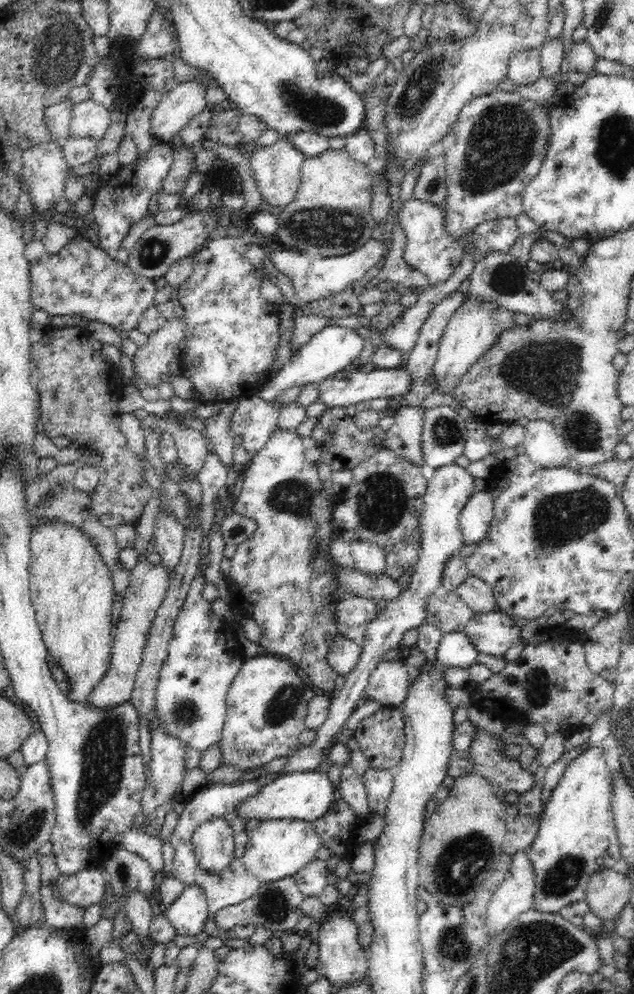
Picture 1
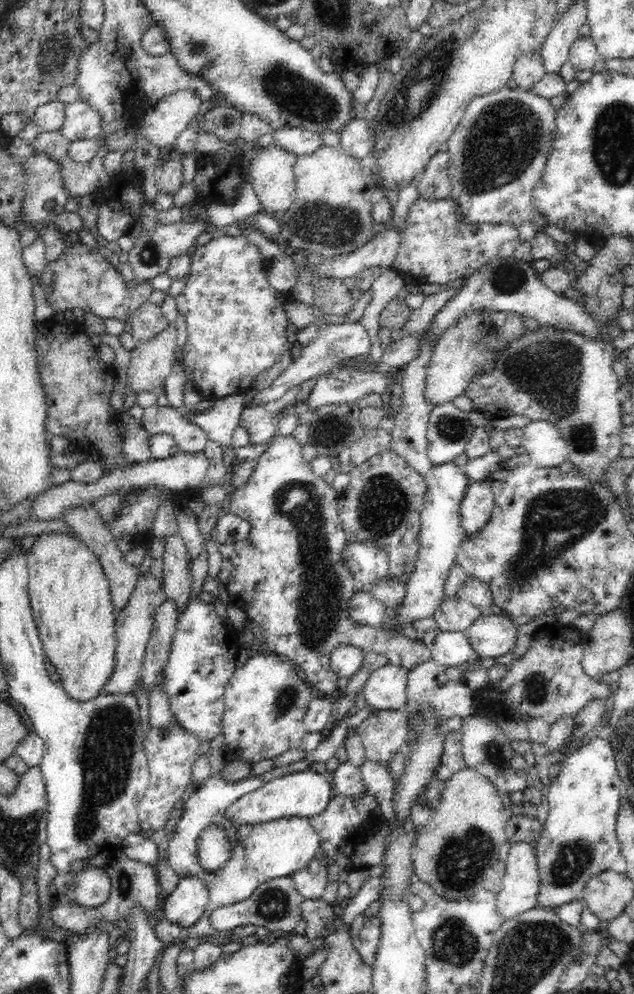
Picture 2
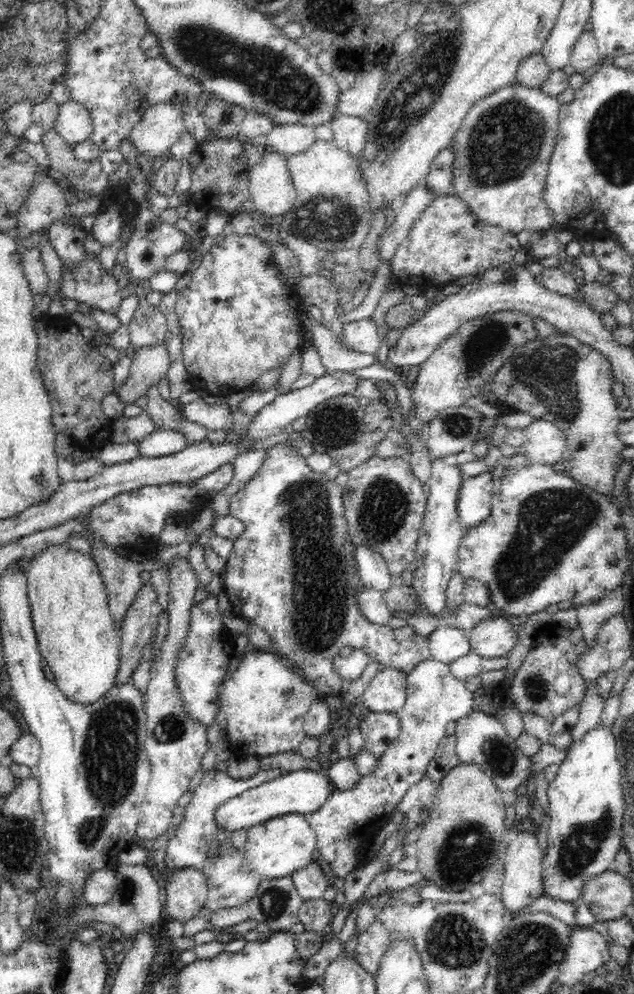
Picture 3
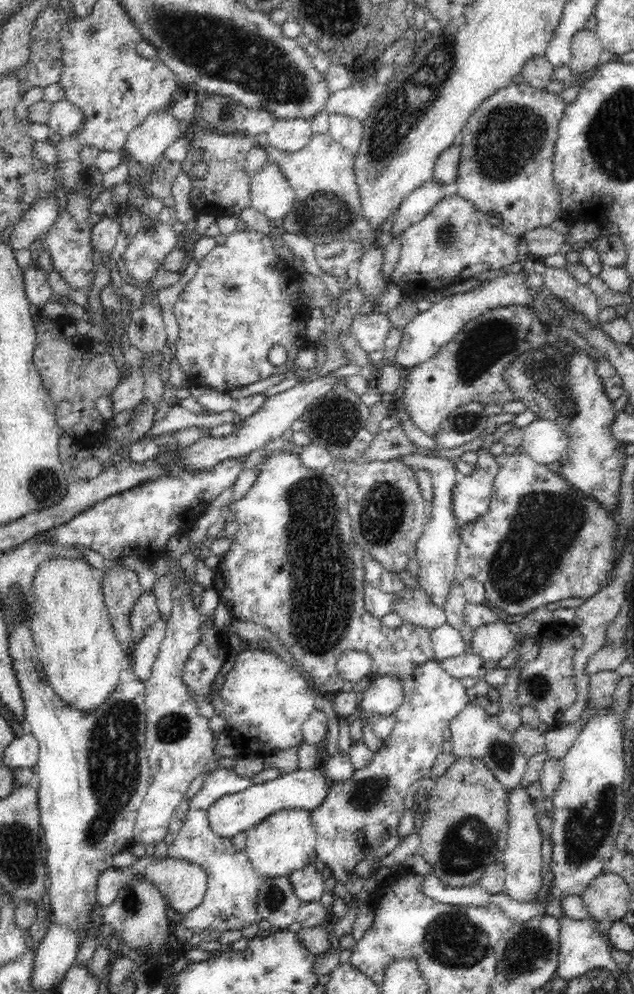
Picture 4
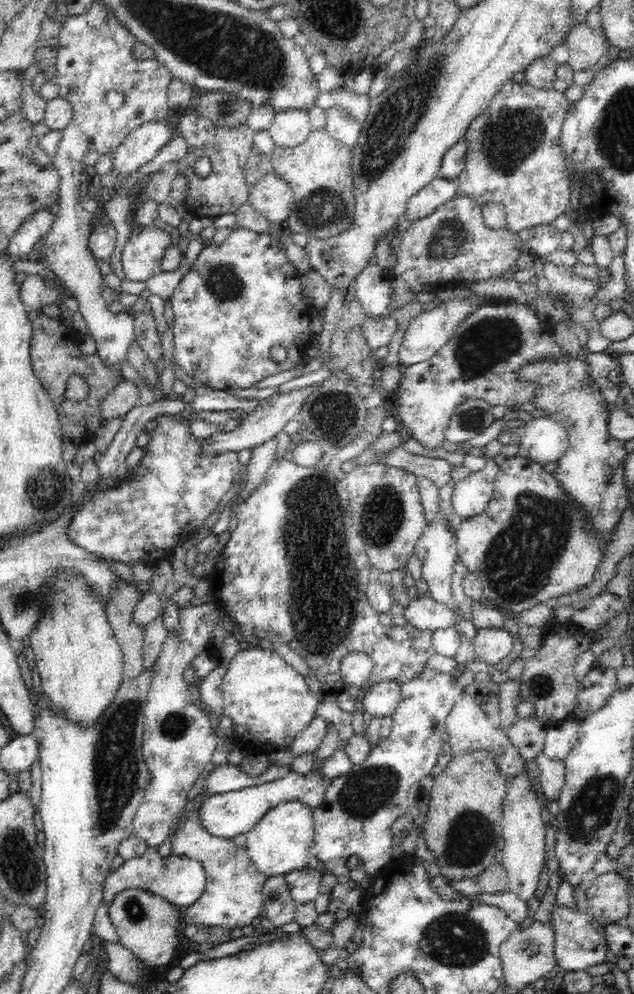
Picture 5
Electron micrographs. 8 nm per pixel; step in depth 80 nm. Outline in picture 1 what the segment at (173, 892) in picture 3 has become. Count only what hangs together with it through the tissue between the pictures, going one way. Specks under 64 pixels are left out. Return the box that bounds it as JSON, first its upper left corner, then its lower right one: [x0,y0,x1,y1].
[163,885,208,936]

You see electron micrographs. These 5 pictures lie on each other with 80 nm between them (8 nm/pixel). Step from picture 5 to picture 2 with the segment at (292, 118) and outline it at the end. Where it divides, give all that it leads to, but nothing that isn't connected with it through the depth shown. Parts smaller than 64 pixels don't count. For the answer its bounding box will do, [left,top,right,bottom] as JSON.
[272,126,324,156]

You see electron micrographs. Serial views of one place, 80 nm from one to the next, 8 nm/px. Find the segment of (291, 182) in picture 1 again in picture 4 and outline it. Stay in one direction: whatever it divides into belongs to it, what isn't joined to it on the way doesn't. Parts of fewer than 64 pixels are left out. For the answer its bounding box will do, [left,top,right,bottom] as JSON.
[250,160,295,226]

